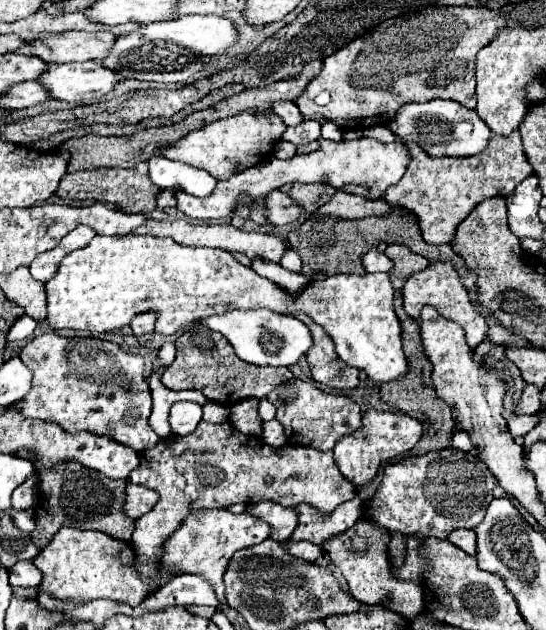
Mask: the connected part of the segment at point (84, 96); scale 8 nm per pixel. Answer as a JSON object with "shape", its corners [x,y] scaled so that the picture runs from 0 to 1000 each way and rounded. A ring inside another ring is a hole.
{"shape":[[[130,98],[130,102],[93,102],[90,111],[71,124],[93,152],[119,162],[156,162],[185,159],[218,130],[211,111],[192,111],[181,98]]]}

